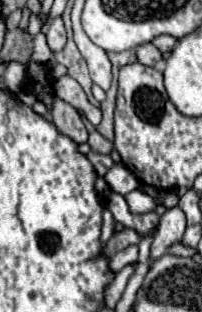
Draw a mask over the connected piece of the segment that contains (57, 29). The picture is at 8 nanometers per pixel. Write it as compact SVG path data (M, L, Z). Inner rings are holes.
M57 16L57 18L51 22L51 26L49 26L49 30L47 30L47 44L49 44L49 48L51 48L53 52L63 50L63 46L65 46L65 26L63 26L61 16Z

